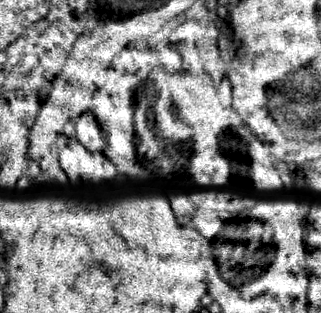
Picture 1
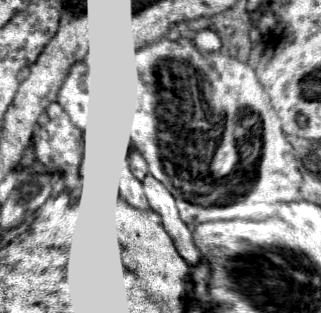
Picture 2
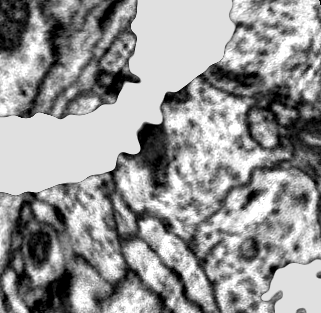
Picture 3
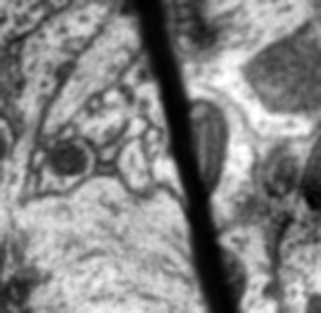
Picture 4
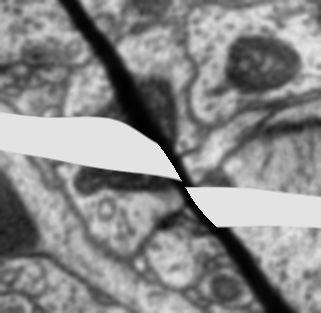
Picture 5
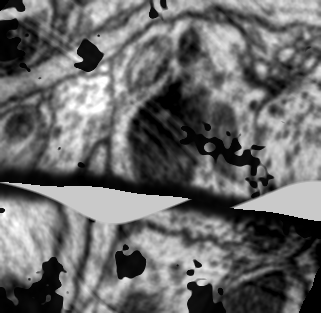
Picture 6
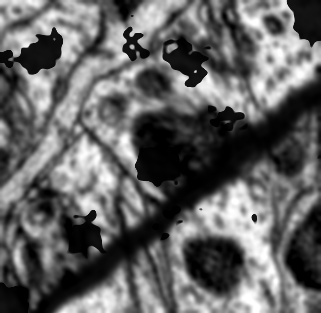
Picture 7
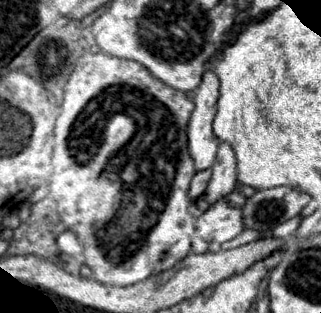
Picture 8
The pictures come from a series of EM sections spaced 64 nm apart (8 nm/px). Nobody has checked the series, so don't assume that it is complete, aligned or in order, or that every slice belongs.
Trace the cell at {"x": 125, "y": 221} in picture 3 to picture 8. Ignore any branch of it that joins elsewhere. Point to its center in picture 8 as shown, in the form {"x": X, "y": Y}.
{"x": 197, "y": 185}

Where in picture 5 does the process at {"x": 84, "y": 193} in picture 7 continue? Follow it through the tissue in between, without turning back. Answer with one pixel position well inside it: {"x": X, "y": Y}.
{"x": 178, "y": 253}

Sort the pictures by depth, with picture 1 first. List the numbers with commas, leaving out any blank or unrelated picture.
1, 4, 8, 2, 5, 7, 6, 3

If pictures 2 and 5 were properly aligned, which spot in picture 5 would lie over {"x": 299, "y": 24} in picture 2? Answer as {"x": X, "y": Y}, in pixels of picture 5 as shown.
{"x": 20, "y": 40}

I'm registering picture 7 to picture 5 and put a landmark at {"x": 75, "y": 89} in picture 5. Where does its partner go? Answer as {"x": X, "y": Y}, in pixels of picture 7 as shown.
{"x": 227, "y": 81}

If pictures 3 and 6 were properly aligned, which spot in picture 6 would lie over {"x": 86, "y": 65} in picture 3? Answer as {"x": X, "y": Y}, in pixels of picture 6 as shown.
{"x": 188, "y": 14}

